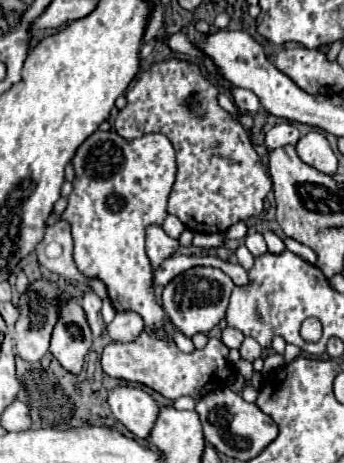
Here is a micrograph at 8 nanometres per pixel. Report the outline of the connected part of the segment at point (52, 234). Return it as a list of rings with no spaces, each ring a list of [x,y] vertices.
[[[66,219],[56,221],[46,229],[44,239],[36,247],[38,261],[50,269],[52,273],[58,273],[66,279],[76,279],[84,285],[90,285],[102,299],[106,299],[106,285],[98,279],[90,279],[78,273],[74,259],[72,259],[72,235],[70,235],[70,223]]]

